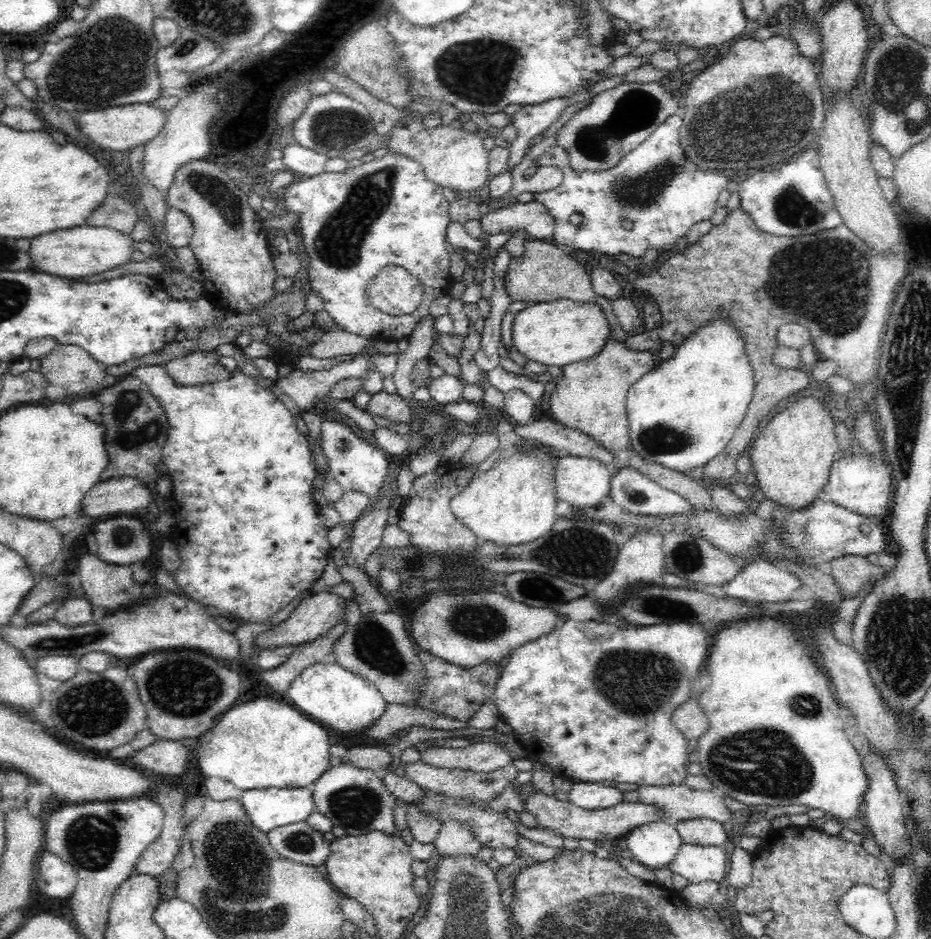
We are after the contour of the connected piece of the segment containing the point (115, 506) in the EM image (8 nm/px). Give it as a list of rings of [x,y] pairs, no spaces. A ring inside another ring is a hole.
[[[114,478],[98,482],[82,500],[80,511],[88,516],[130,514],[152,504],[152,488],[142,484],[138,478]]]

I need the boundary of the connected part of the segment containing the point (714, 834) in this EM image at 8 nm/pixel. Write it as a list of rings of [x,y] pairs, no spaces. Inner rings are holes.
[[[693,818],[674,823],[676,833],[684,844],[723,847],[726,834],[720,822],[710,818]]]

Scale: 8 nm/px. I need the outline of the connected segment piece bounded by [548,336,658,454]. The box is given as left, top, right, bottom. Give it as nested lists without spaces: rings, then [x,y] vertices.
[[[608,337],[602,350],[590,359],[560,367],[561,374],[556,378],[554,390],[548,398],[549,416],[558,422],[583,432],[603,446],[610,454],[630,448],[629,423],[626,400],[634,382],[644,374],[654,372],[658,366],[648,351],[639,352],[625,346],[624,342]]]

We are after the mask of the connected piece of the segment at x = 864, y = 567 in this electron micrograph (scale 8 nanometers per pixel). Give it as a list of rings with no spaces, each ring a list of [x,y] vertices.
[[[840,556],[826,566],[840,584],[846,598],[857,594],[872,576],[872,561],[864,556]]]

